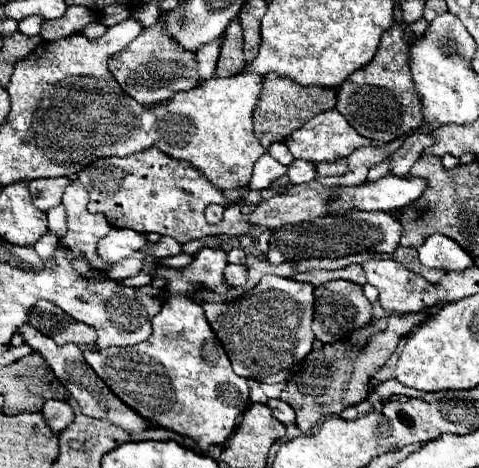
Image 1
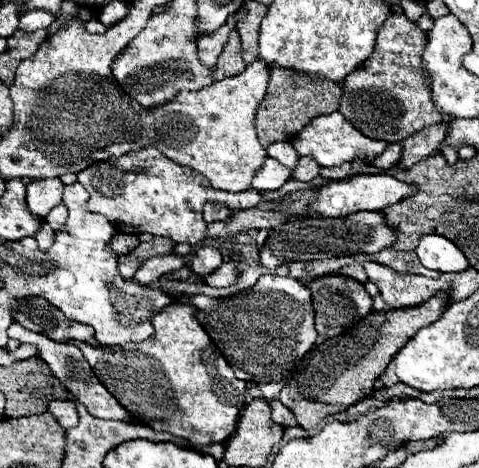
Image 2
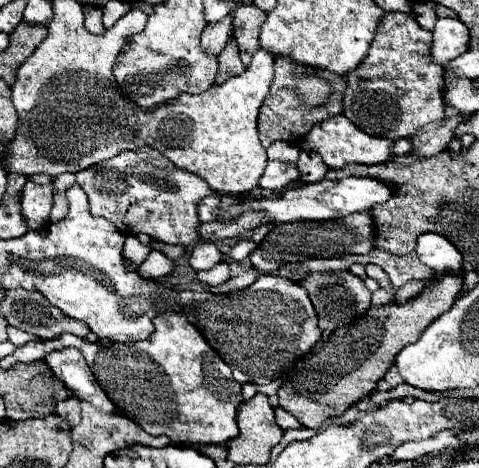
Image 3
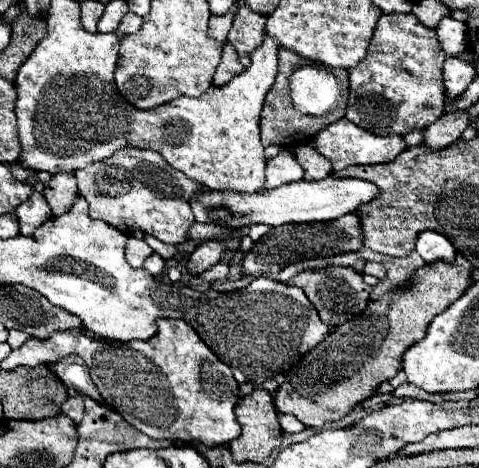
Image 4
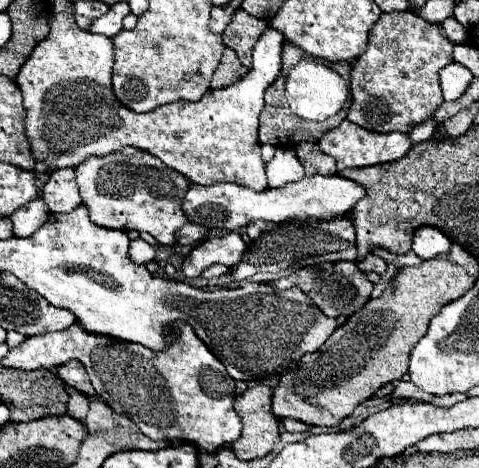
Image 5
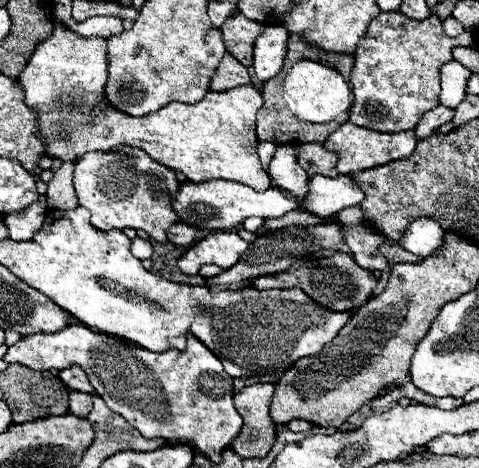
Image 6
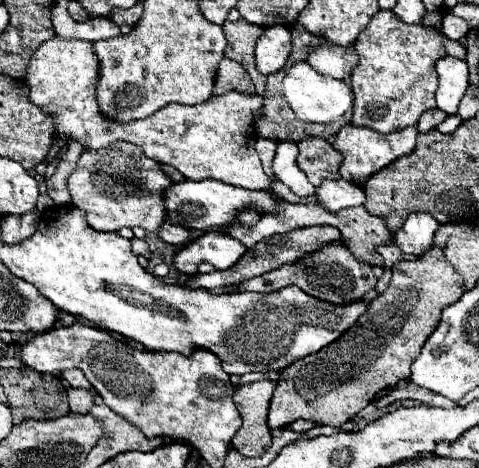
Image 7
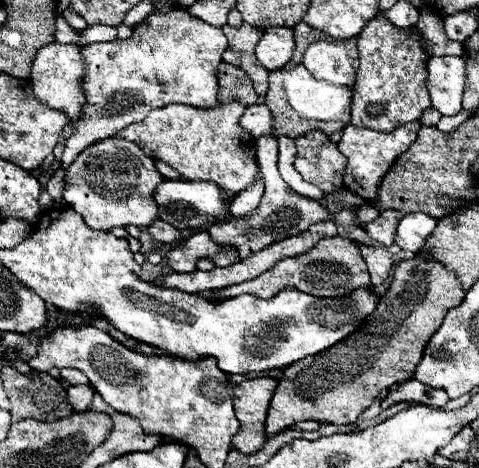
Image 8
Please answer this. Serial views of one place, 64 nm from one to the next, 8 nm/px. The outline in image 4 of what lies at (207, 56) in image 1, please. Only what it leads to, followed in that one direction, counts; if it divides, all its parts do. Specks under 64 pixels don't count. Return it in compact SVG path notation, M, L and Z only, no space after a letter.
M234 4L226 14L222 16L212 16L210 18L210 28L208 28L208 36L214 36L216 42L224 44L226 42L226 34L228 34L228 28L232 26L232 20L234 20L234 14L236 14L238 6Z

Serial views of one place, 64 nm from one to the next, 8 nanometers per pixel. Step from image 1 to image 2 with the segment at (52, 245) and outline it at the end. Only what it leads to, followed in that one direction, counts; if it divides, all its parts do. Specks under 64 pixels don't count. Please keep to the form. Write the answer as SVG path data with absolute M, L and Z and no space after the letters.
M44 222L42 228L36 232L36 240L38 240L40 248L50 248L50 244L52 244L52 240L54 240L54 230Z

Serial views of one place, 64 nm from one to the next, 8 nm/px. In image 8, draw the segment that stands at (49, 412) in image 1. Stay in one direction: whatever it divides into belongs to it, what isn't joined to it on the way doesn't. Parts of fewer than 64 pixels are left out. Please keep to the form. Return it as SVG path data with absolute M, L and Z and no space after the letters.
M70 386L68 388L68 400L76 412L88 410L92 396L94 396L94 392L90 386Z

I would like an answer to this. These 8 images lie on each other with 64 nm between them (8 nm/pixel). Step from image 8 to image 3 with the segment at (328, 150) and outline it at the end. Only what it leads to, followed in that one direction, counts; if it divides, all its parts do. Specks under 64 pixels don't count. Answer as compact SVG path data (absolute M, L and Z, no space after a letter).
M300 150L298 168L306 182L320 182L326 178L328 172L328 166L322 162L322 158L316 152L308 152L308 150Z

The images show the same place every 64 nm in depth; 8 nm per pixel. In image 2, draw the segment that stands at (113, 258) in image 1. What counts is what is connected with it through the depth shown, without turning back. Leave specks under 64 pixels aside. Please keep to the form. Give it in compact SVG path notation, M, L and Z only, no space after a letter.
M120 234L114 242L112 242L112 248L118 256L124 256L124 254L130 254L134 250L134 246L138 246L138 238L136 236L130 236L130 234Z

